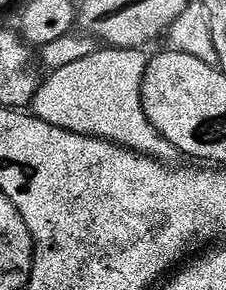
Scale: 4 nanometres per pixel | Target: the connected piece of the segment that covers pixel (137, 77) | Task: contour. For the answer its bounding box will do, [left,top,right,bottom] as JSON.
[32,46,179,165]

